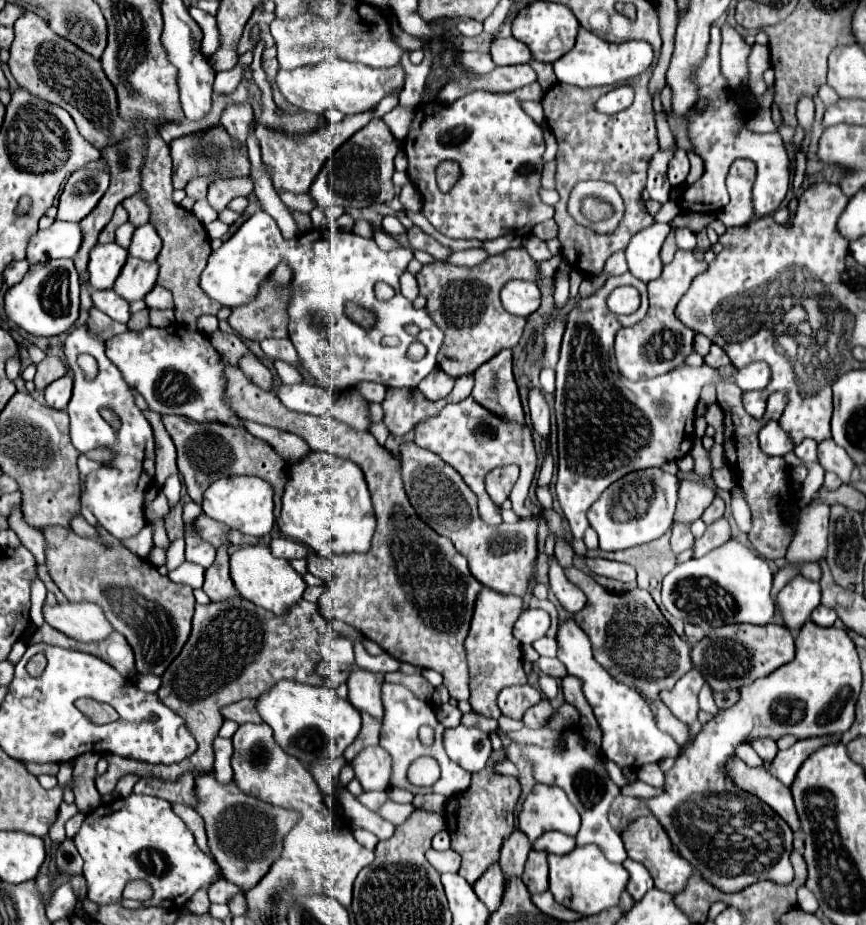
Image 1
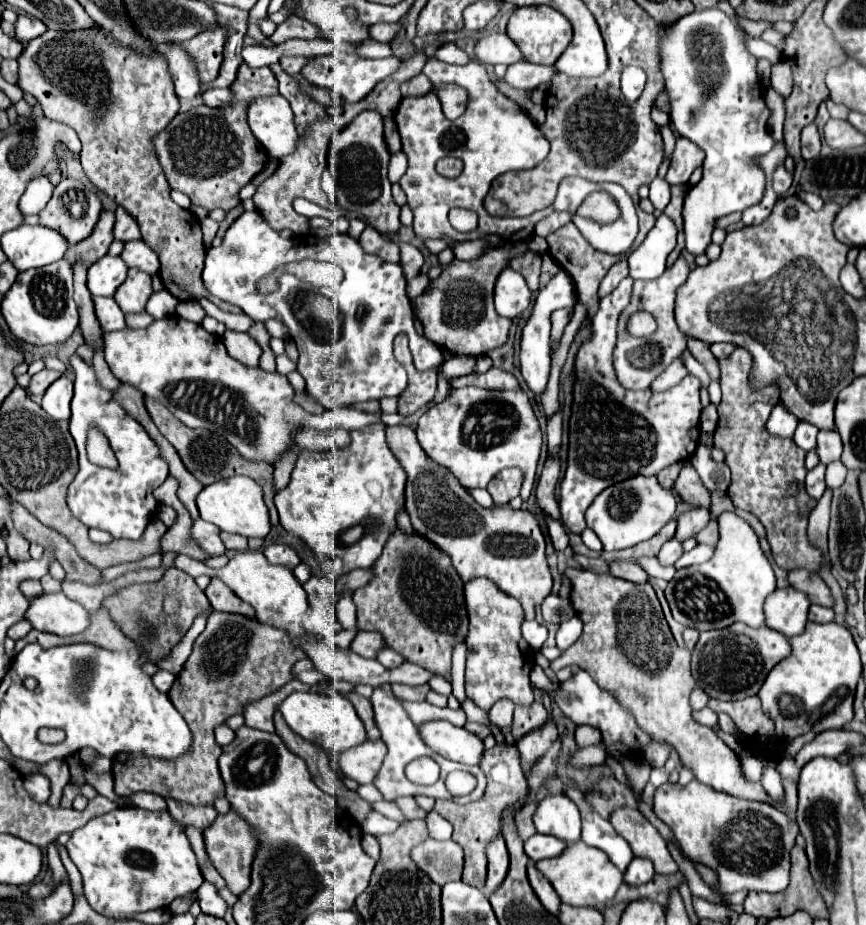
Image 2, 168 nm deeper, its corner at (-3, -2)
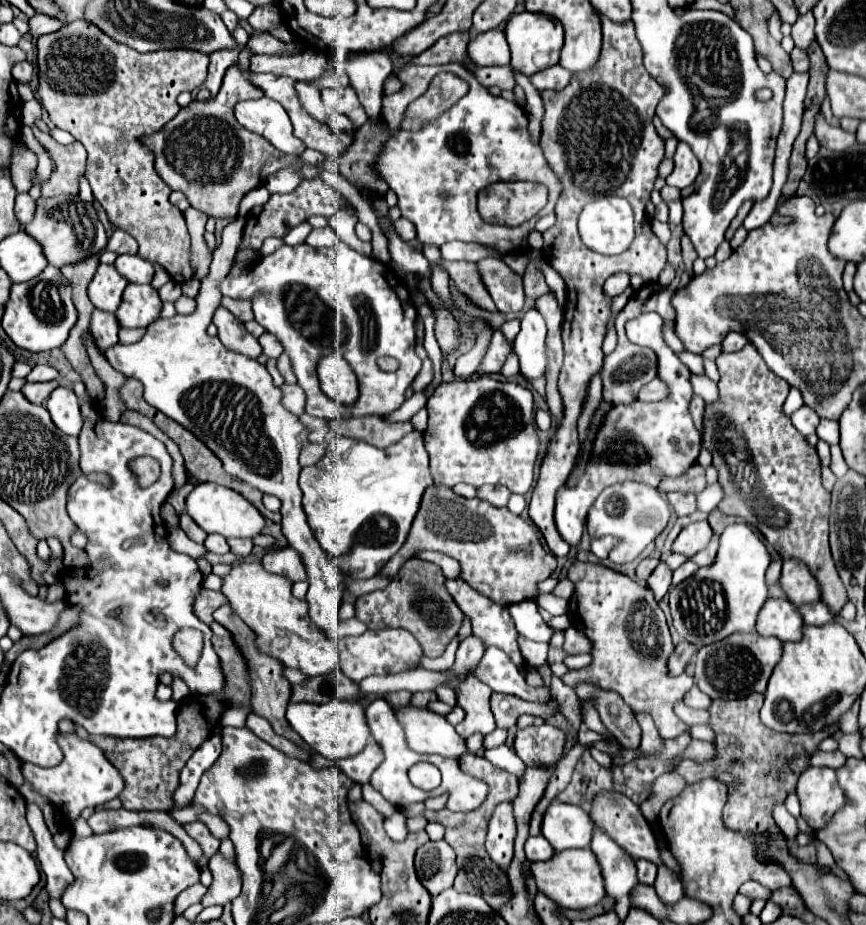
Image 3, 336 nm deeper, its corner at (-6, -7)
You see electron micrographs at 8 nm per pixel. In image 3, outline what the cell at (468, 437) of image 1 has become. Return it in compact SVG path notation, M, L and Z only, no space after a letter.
M488 375L478 379L438 385L428 399L428 427L424 445L430 455L434 485L454 487L456 483L504 485L512 493L526 493L532 487L538 437L534 425L532 393L510 381L502 383Z

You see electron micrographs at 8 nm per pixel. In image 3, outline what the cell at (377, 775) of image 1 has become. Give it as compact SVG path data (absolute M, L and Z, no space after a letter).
M370 739L366 743L366 747L354 755L354 757L346 757L340 759L336 765L354 781L354 783L368 783L368 777L374 773L374 769L380 765L380 761L384 759L384 753L380 749L380 745L376 745L374 739Z

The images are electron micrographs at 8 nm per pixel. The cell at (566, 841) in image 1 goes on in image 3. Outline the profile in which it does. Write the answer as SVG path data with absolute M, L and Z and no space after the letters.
M542 835L528 837L526 845L524 845L524 851L526 851L526 859L532 861L532 863L534 861L548 861L554 855L552 845Z

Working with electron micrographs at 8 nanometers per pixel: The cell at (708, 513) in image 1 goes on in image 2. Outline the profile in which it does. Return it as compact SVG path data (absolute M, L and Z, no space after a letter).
M709 520L709 524L697 534L697 542L705 544L717 544L719 540L719 530L717 530L717 520Z

